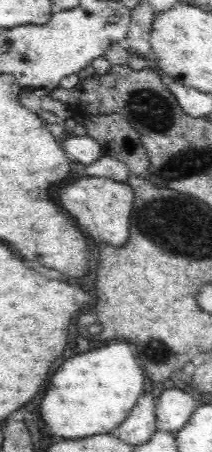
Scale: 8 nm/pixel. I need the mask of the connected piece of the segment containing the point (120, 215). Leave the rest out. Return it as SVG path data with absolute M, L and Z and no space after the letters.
M82 176L77 181L71 181L69 185L65 185L63 189L59 189L59 204L63 205L63 209L69 212L71 217L75 217L77 227L83 227L83 231L91 236L96 244L109 244L113 247L121 247L126 243L129 237L129 217L131 216L131 203L133 203L133 190L131 186L105 177L89 177Z

